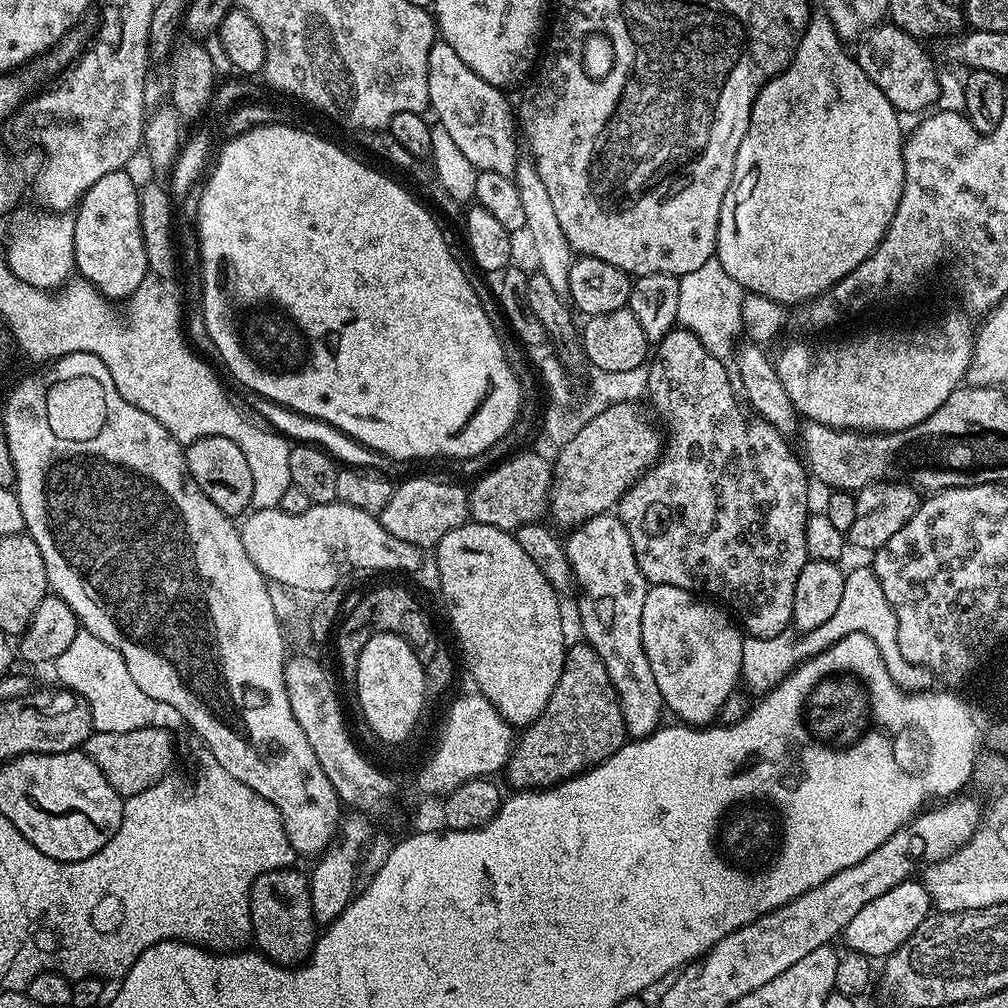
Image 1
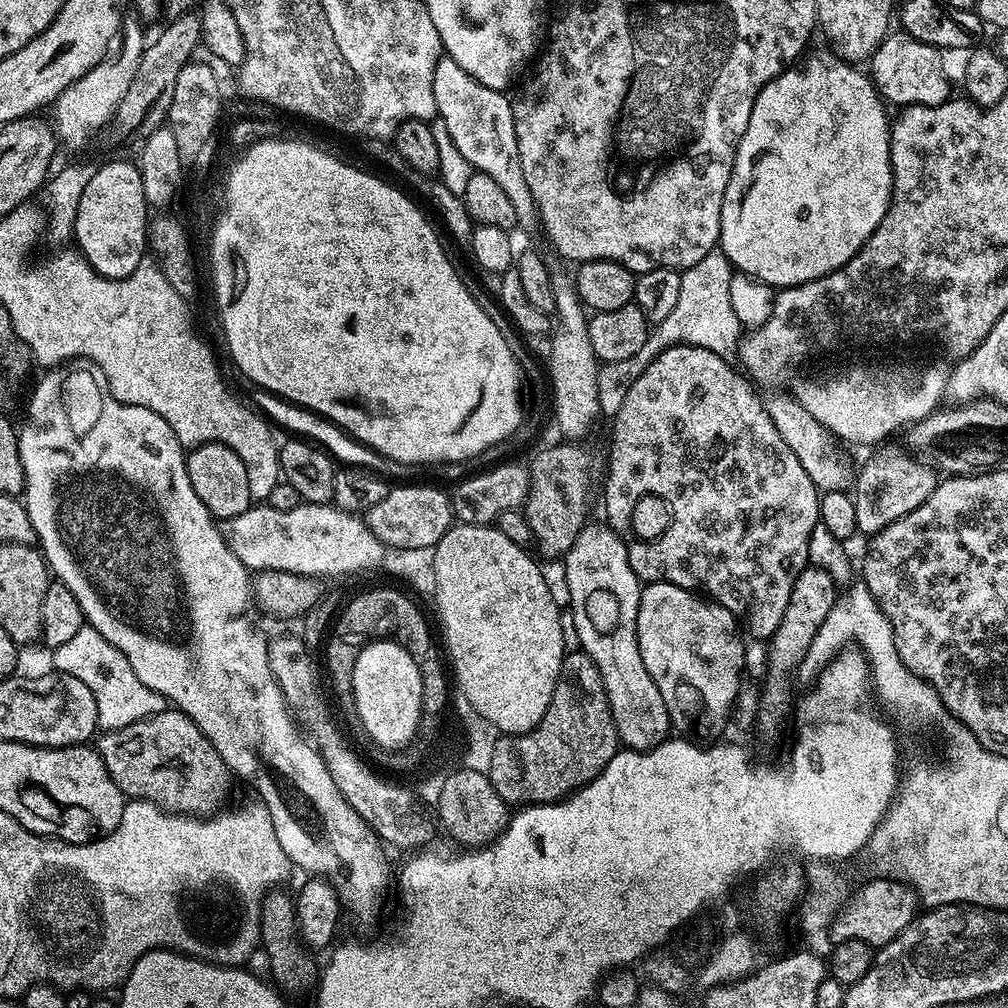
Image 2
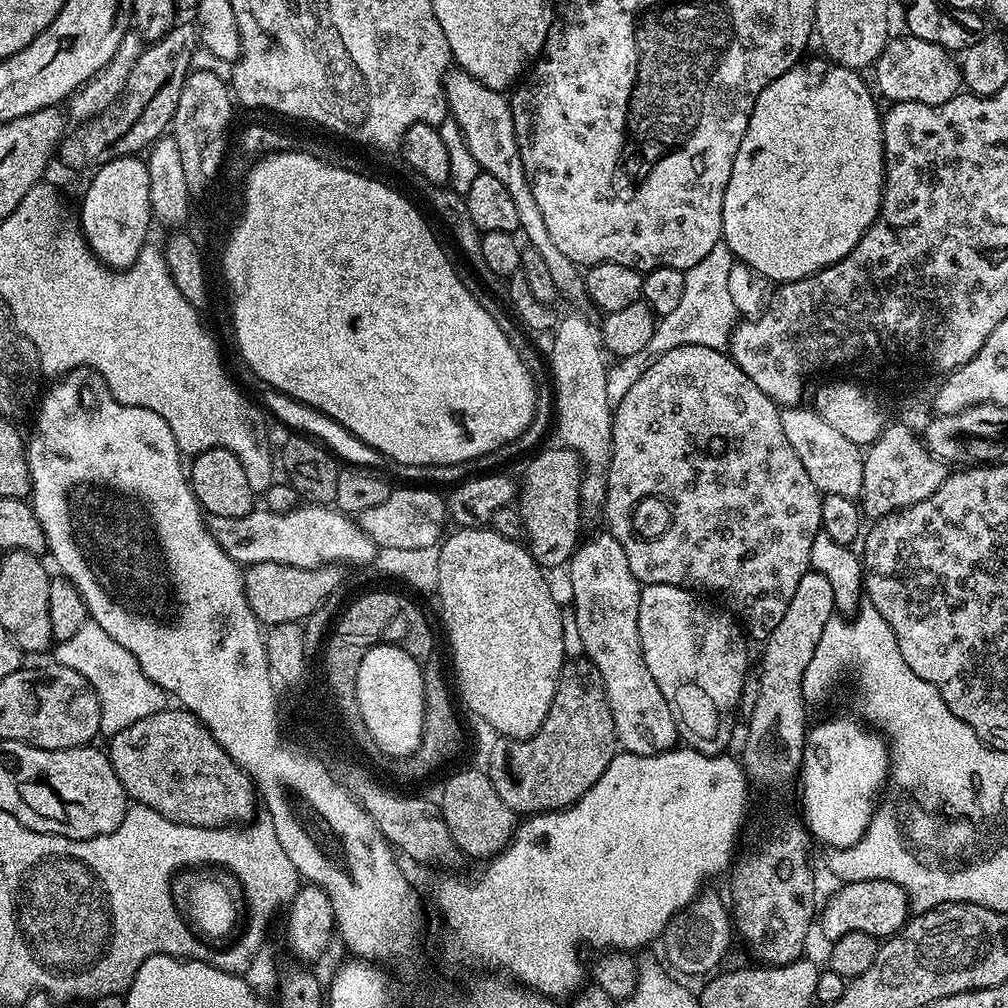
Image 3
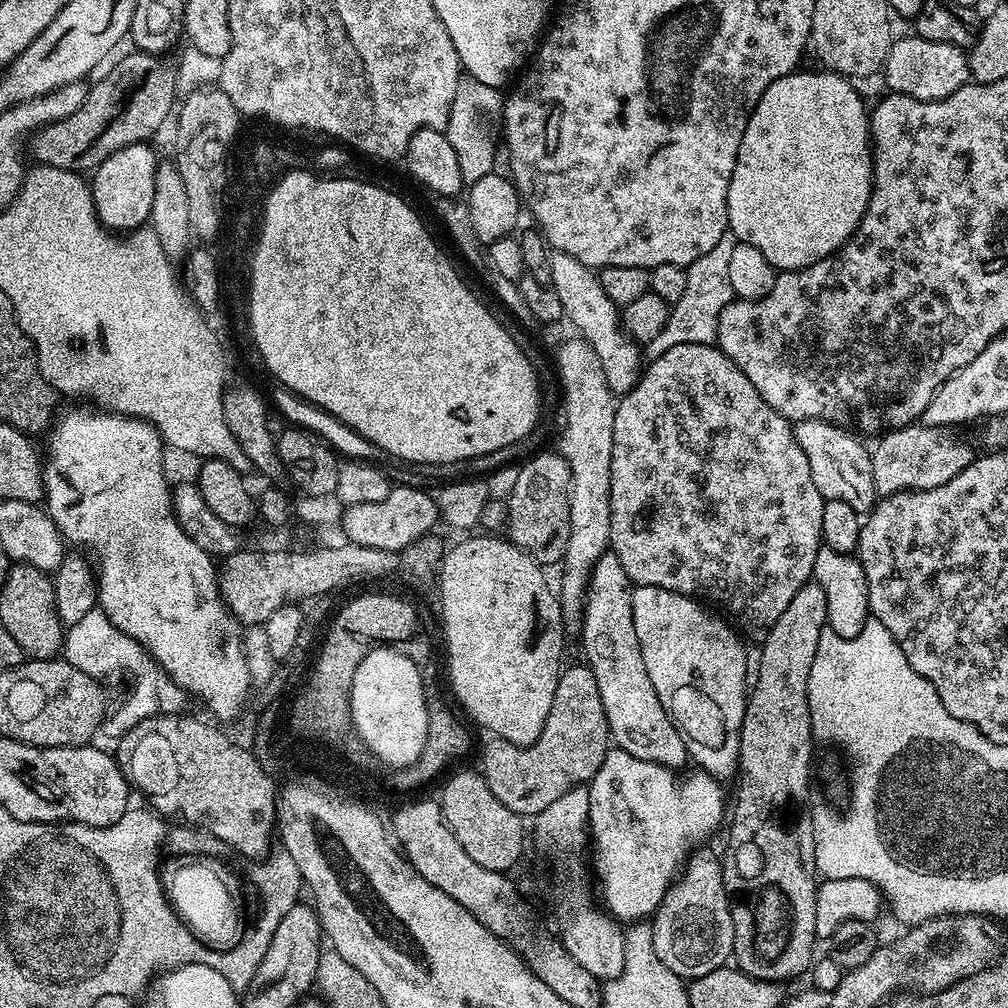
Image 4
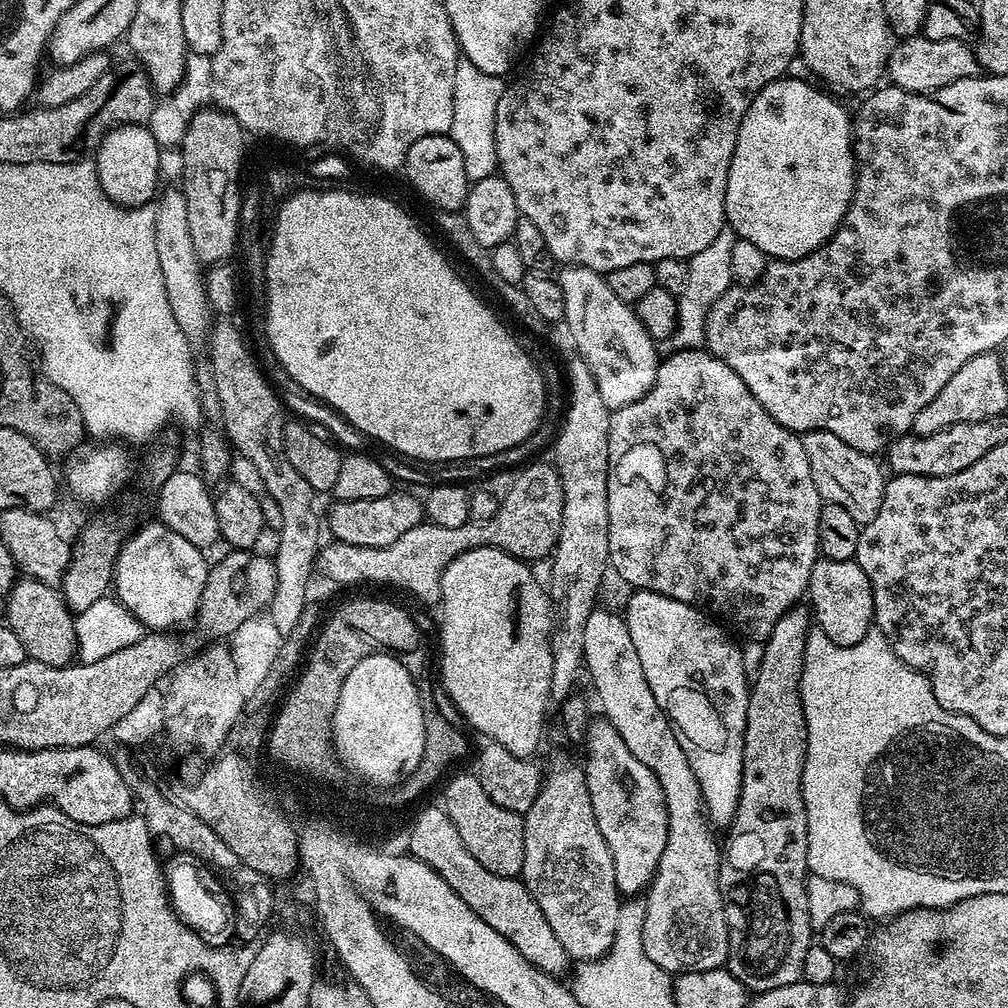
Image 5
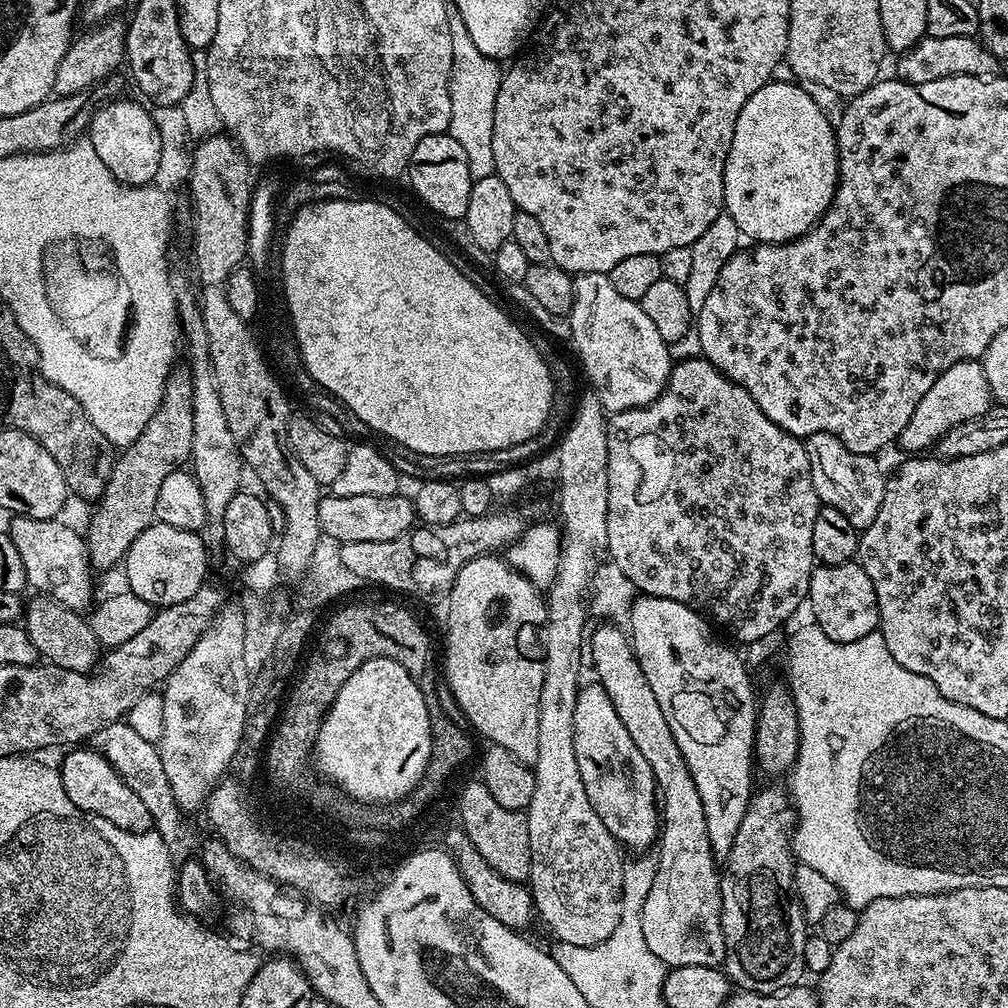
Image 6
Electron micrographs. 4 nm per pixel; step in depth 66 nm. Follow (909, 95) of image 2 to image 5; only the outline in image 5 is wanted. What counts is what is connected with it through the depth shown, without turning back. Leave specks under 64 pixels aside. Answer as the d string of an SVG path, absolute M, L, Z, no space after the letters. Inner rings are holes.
M917 34L911 38L904 38L892 49L892 56L888 59L886 76L895 87L907 92L923 92L931 94L942 86L950 86L950 82L958 82L962 78L981 75L982 69L975 51L965 41L947 40L946 42L934 42L922 34Z

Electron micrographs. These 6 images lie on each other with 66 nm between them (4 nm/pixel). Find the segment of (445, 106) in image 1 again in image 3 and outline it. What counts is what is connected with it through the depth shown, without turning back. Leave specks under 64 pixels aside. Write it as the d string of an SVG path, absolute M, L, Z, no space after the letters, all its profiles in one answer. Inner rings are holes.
M463 70L449 71L444 78L444 97L448 103L451 119L463 134L464 141L474 160L478 162L481 171L494 174L496 178L510 193L510 198L517 207L520 232L526 236L527 245L536 249L538 254L545 259L549 273L553 275L553 281L557 291L572 300L584 296L583 277L577 268L570 262L558 246L550 239L546 230L546 222L543 221L542 210L535 201L534 192L530 188L526 178L525 166L522 165L521 154L517 146L517 138L514 134L514 122L512 121L512 106L509 97L503 91L487 88L480 80L475 80L469 72Z

